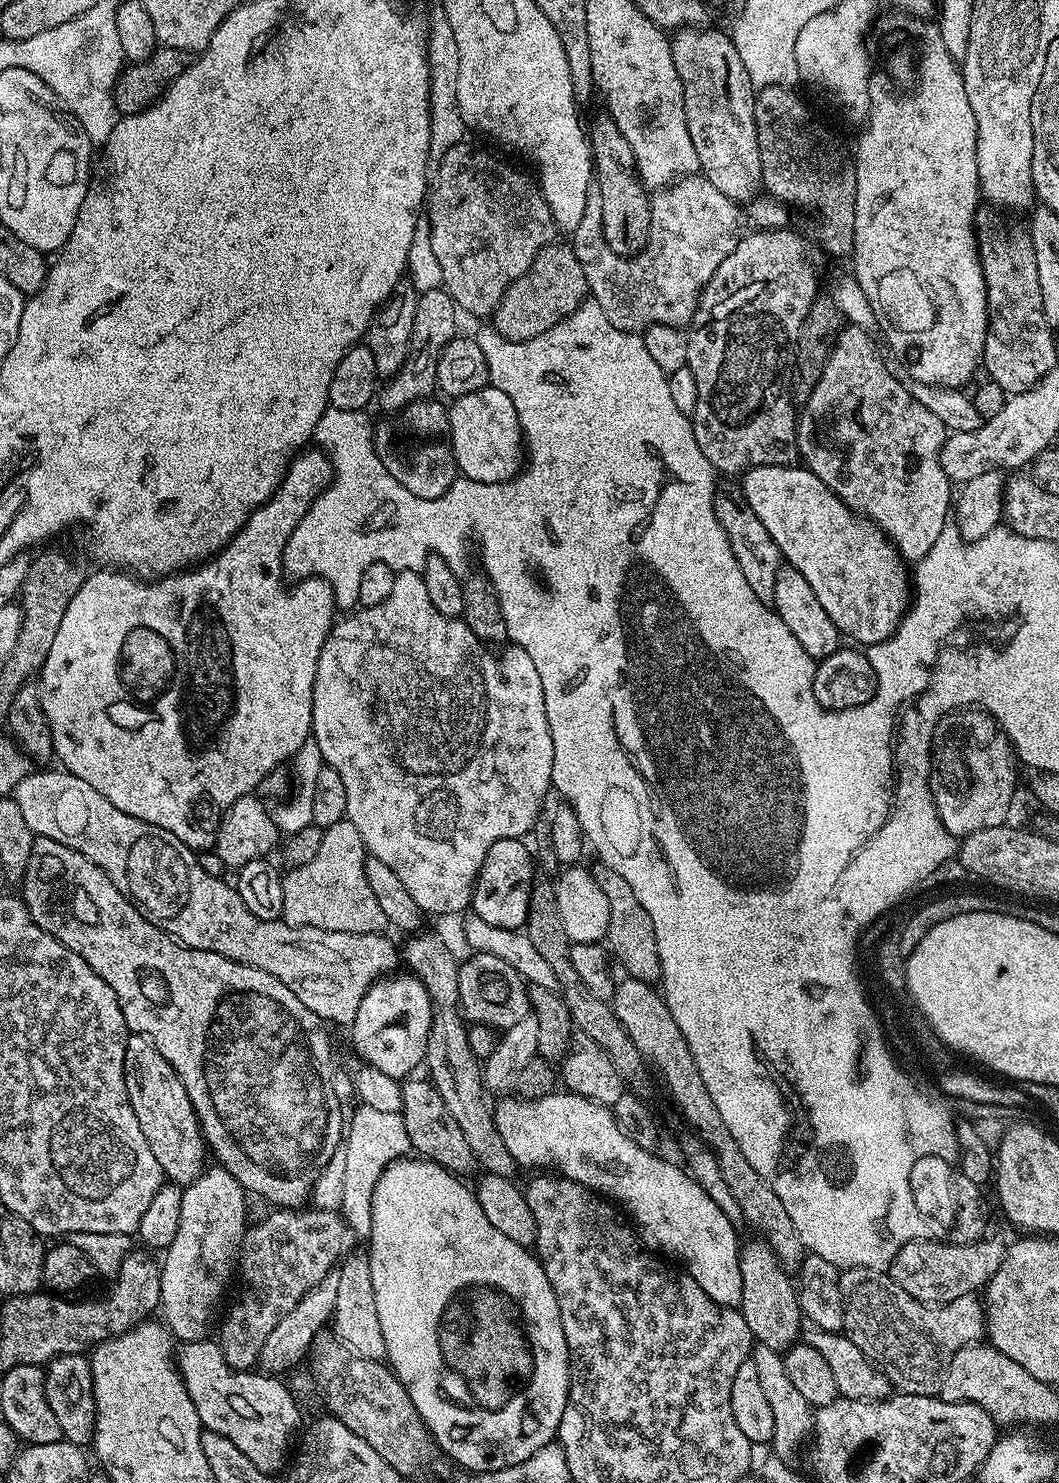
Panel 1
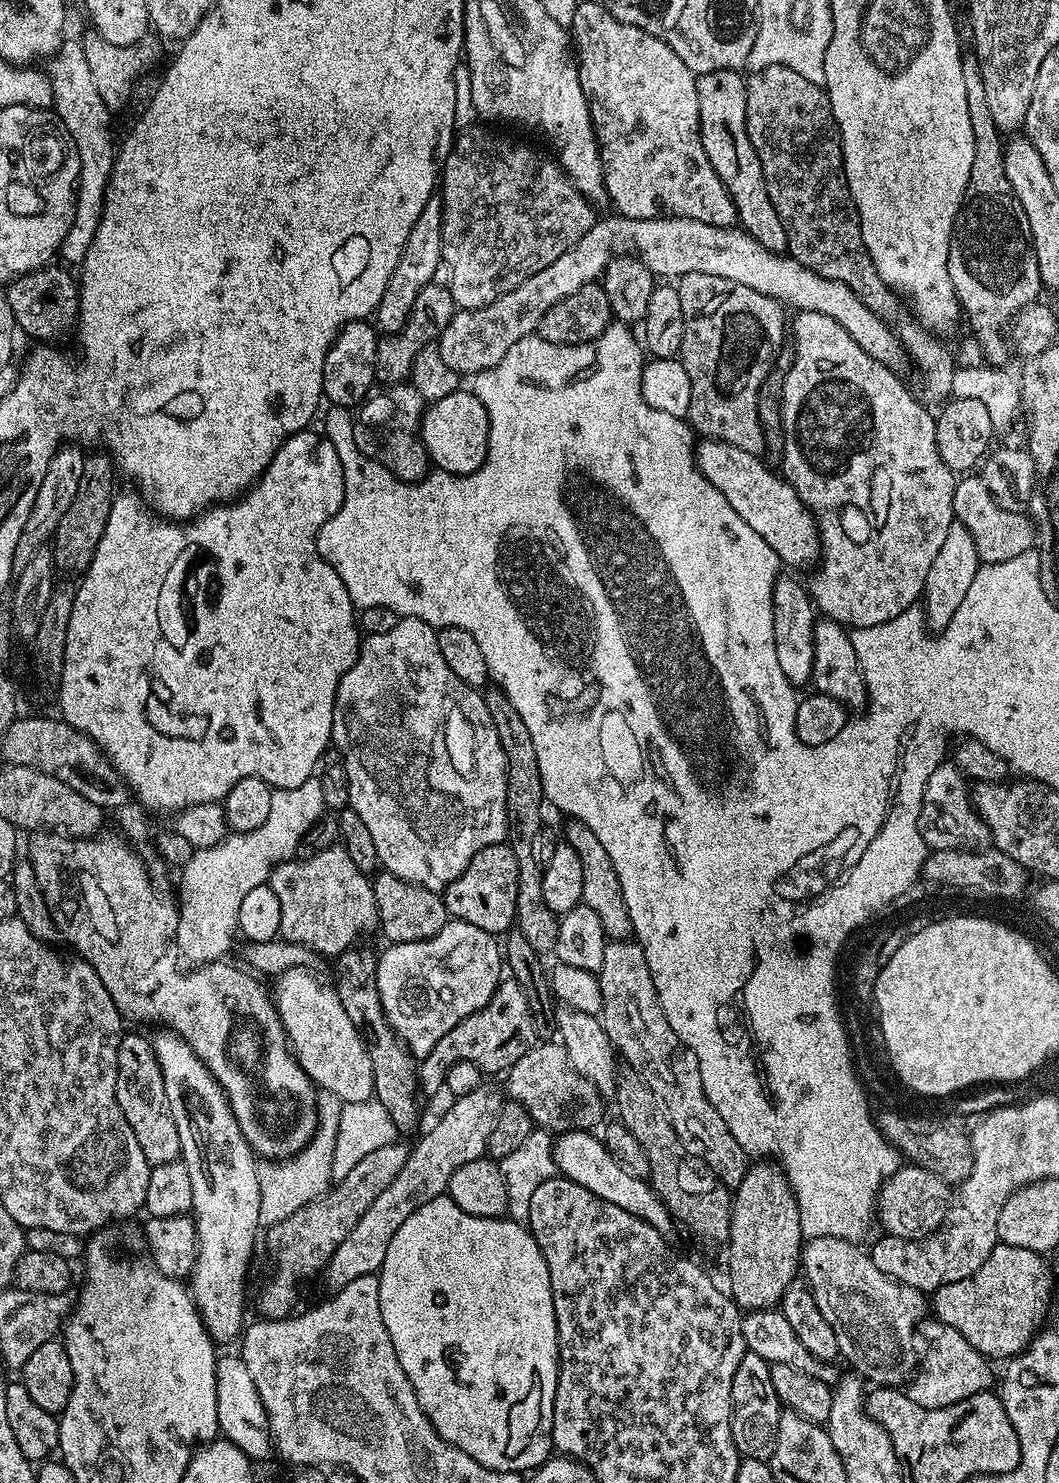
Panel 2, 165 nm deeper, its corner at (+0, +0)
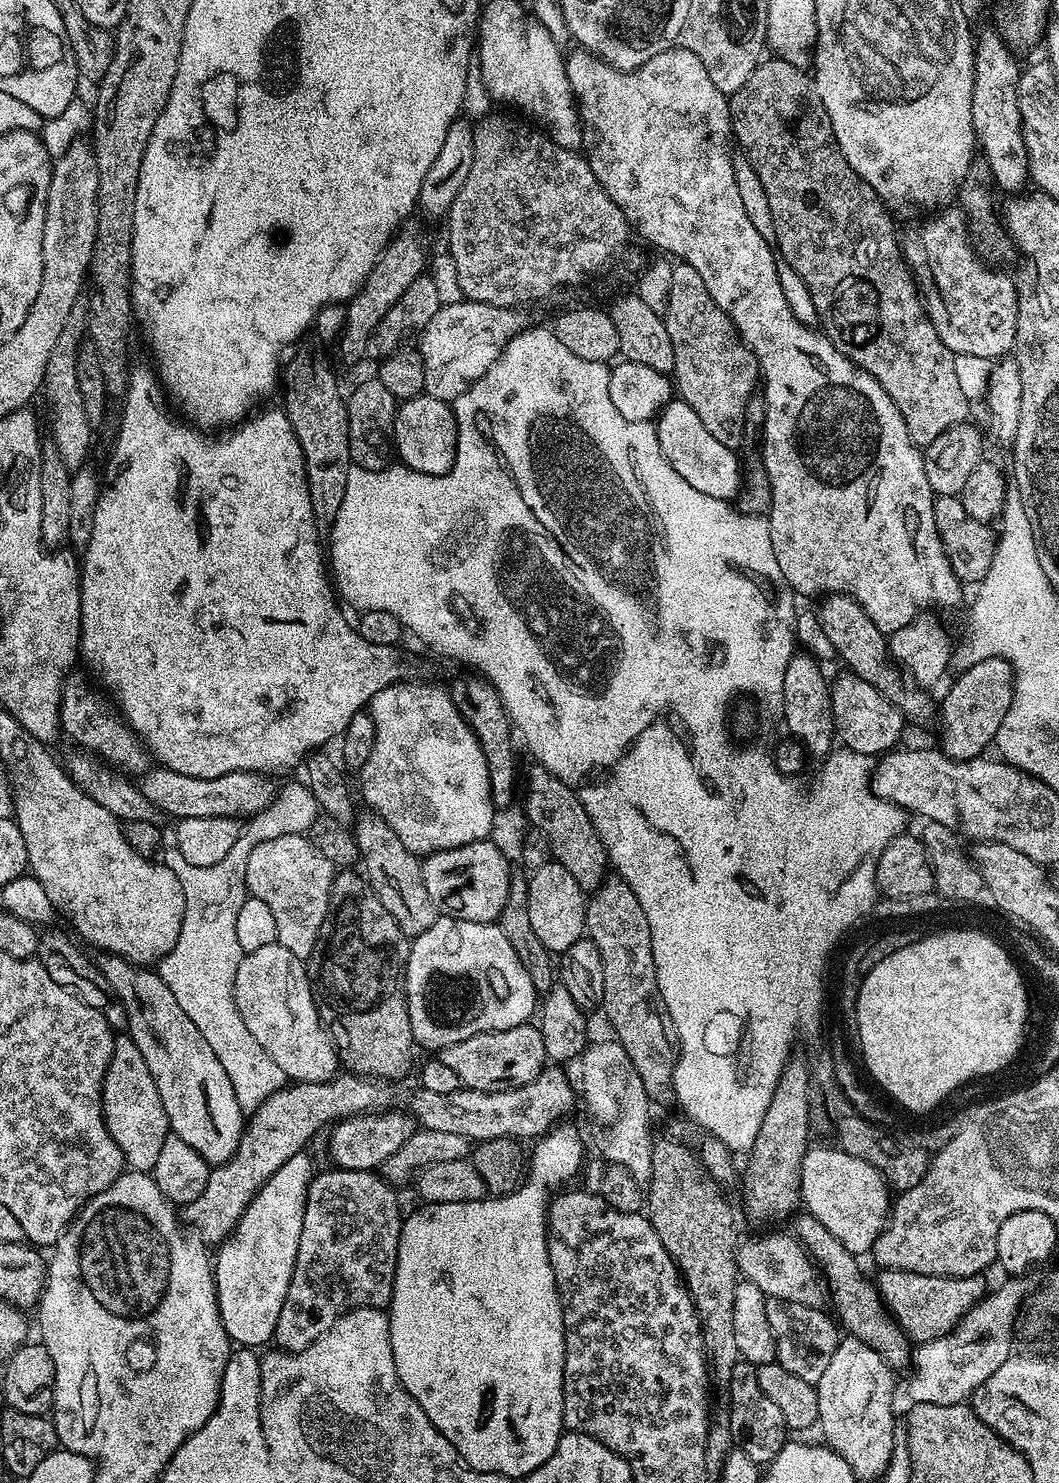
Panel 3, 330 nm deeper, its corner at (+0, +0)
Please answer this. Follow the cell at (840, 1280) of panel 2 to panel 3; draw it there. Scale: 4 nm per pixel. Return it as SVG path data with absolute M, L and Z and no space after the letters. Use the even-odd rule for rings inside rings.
M752 1236L736 1246L736 1270L743 1279L754 1282L765 1297L773 1296L790 1302L820 1308L826 1300L822 1272L799 1240L788 1236Z

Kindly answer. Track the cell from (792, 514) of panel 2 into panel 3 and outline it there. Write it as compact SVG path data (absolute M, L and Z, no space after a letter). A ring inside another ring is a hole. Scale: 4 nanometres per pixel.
M673 398L660 412L654 421L658 434L660 453L690 482L692 491L705 492L711 496L722 494L723 499L735 501L742 479L742 460L733 449L722 446L706 426L702 426L702 418L690 410L684 400Z

